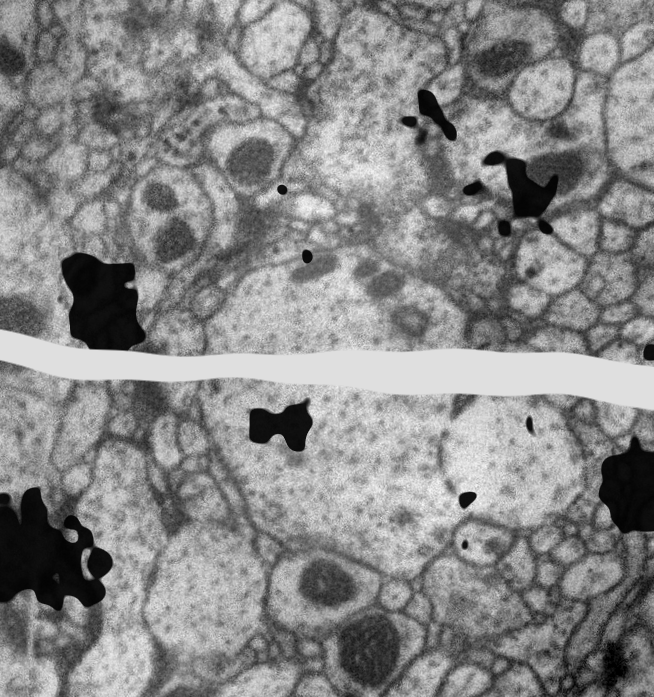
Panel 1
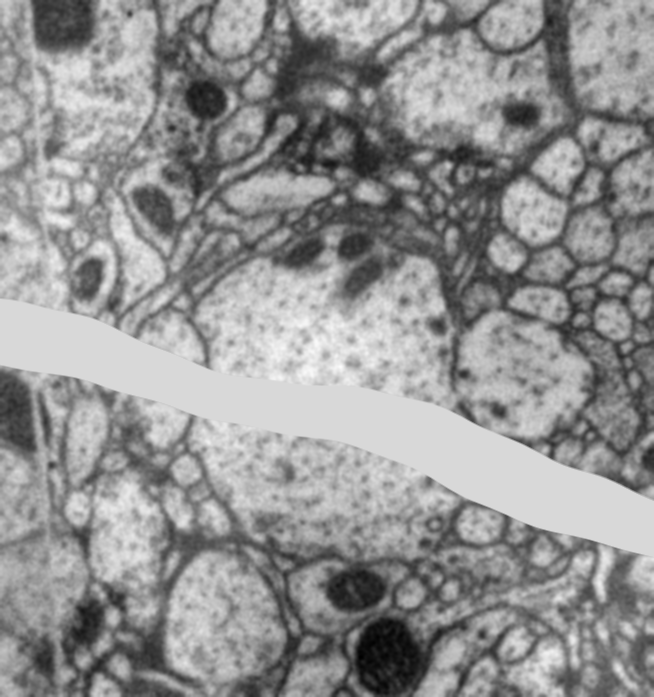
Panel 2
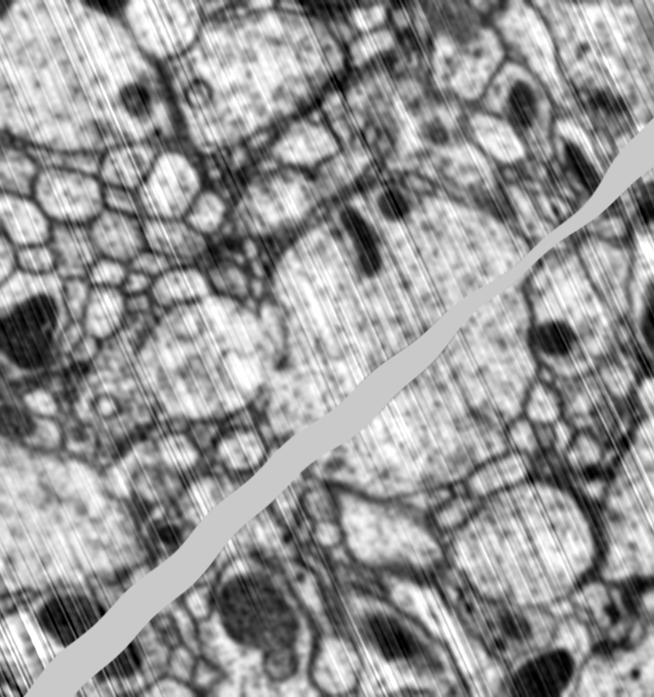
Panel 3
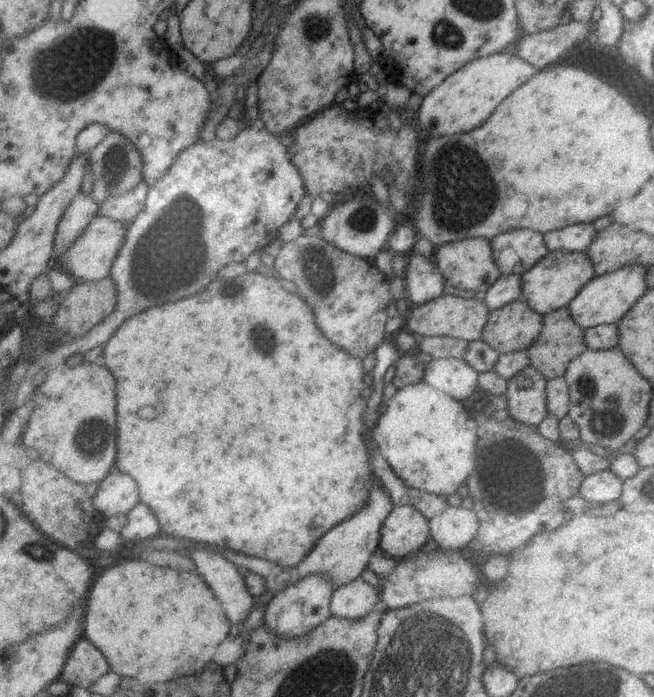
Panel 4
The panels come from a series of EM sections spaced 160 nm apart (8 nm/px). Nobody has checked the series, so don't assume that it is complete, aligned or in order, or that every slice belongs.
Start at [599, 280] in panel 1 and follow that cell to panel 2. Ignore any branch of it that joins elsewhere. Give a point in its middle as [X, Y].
[591, 236]

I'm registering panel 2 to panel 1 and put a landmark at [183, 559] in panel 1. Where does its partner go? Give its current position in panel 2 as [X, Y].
[198, 582]

